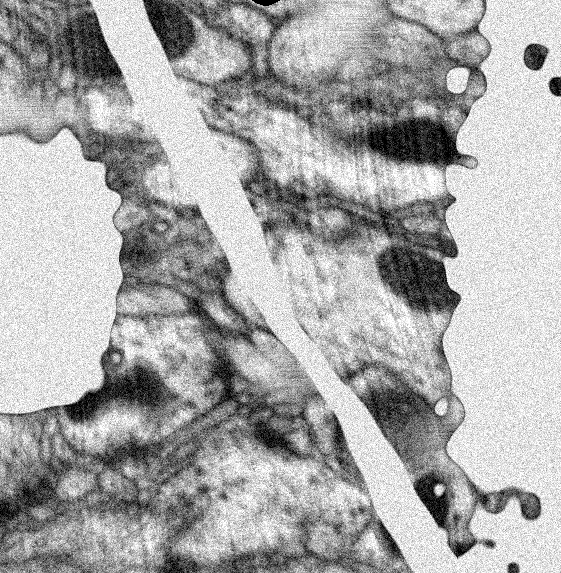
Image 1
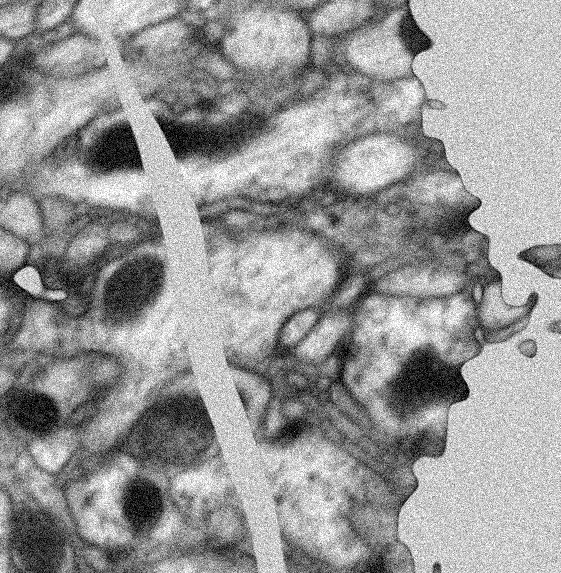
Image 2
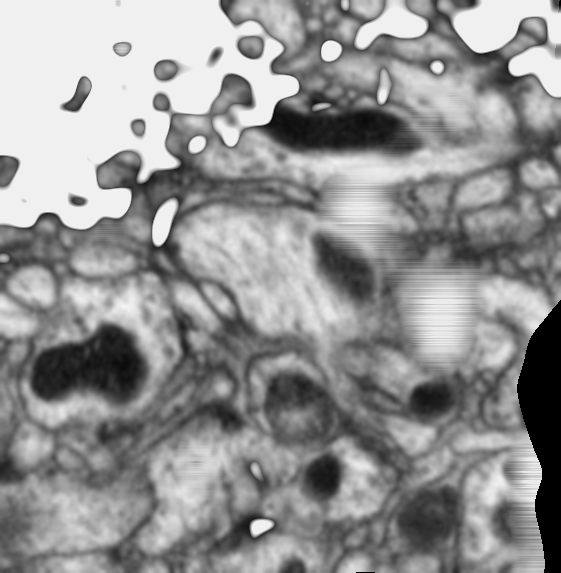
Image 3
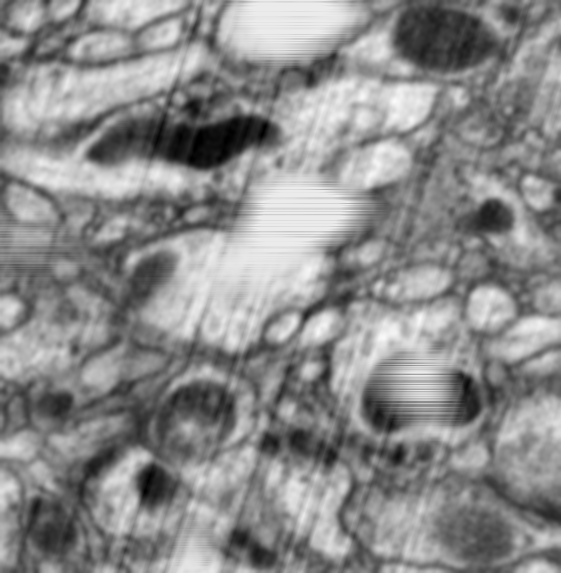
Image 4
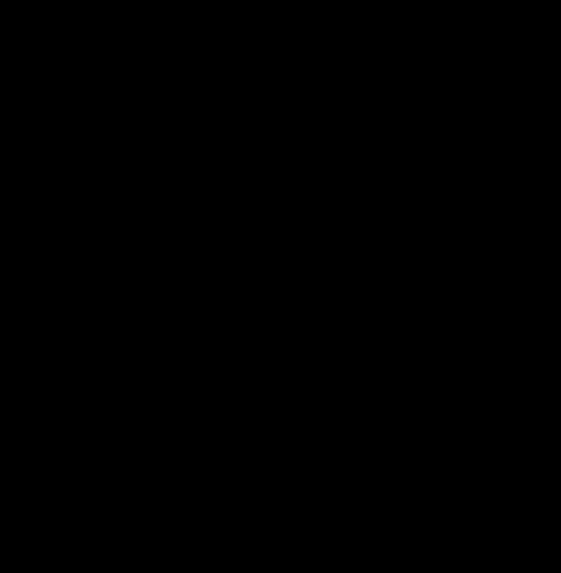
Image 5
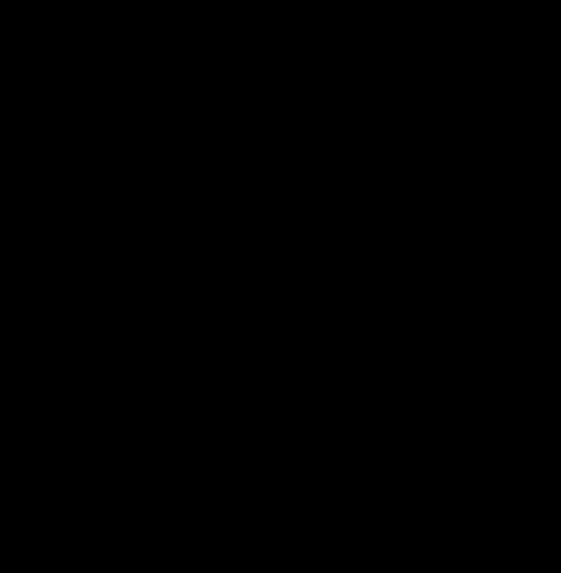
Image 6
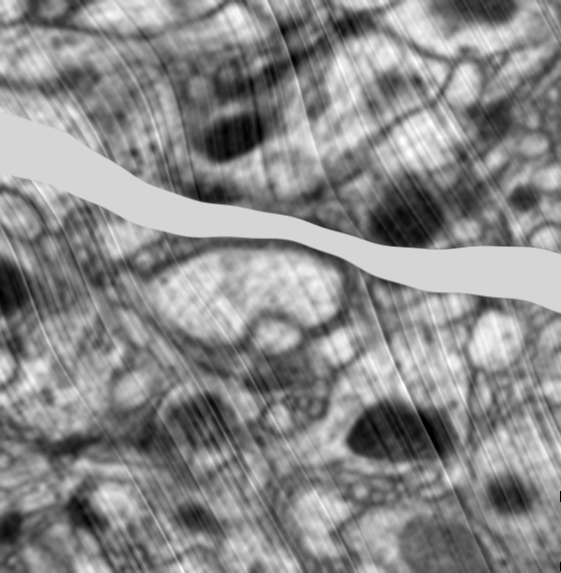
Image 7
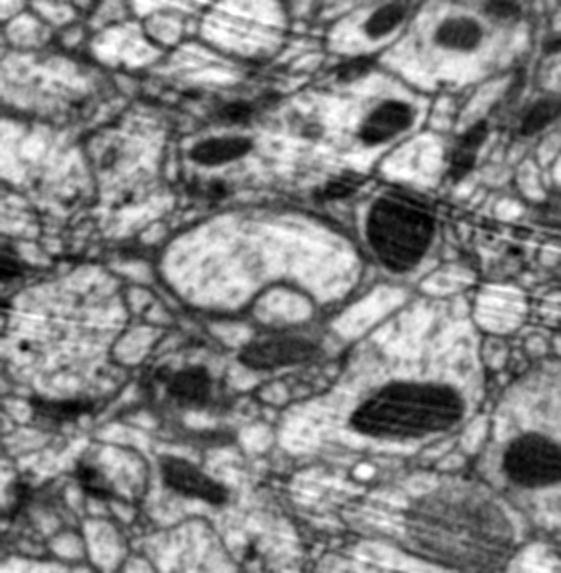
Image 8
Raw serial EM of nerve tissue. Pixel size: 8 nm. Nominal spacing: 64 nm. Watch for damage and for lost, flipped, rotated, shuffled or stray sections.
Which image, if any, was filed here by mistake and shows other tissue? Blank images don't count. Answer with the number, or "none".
none

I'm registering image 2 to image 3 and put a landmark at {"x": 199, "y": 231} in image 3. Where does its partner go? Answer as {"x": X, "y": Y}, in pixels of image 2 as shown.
{"x": 311, "y": 256}

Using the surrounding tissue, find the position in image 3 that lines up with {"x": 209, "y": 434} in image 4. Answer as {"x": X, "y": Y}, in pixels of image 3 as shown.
{"x": 284, "y": 419}

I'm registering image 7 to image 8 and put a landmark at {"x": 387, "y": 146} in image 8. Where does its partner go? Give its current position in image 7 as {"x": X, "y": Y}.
{"x": 392, "y": 120}

